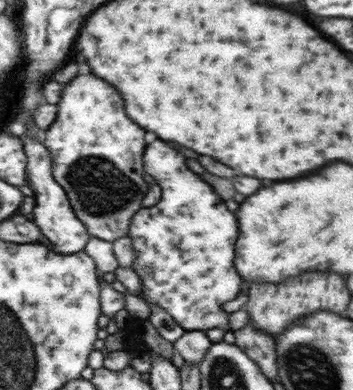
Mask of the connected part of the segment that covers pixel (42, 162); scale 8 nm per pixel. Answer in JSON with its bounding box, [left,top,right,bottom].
[24,134,92,255]

